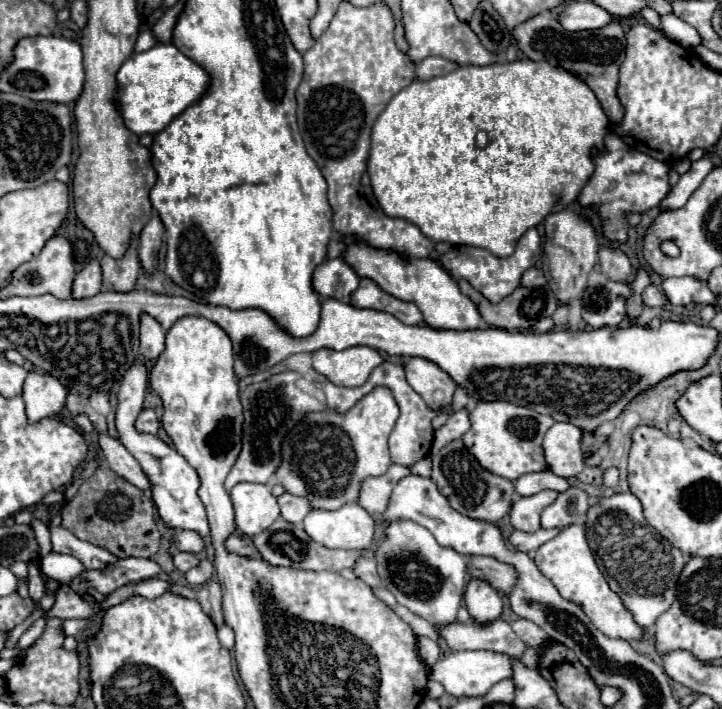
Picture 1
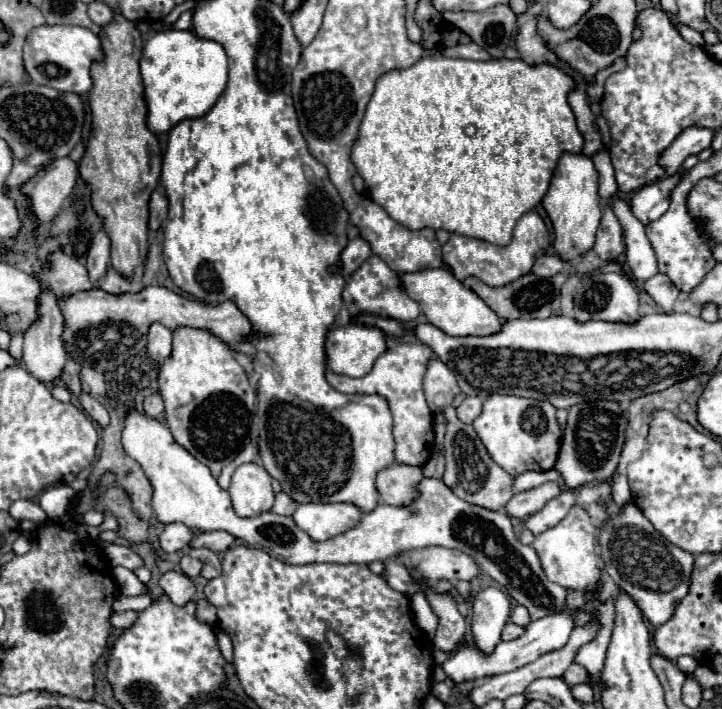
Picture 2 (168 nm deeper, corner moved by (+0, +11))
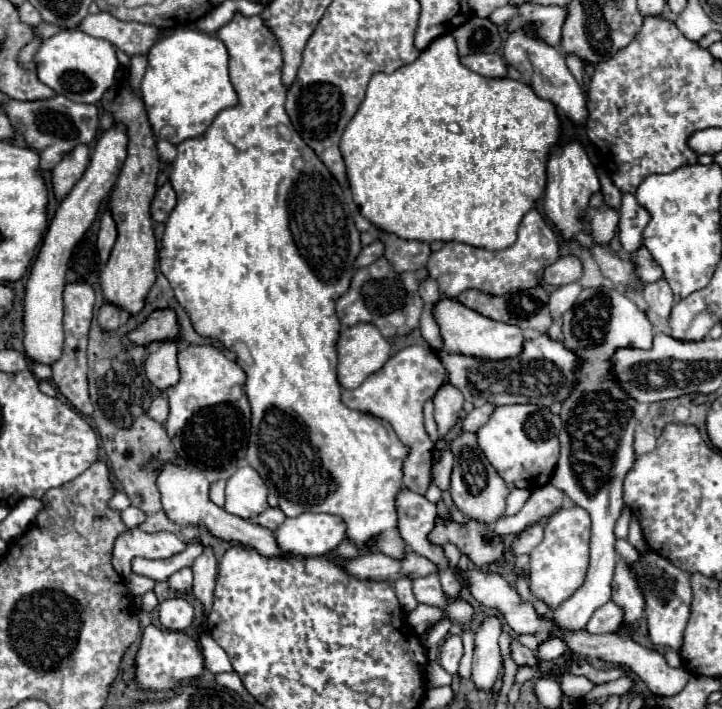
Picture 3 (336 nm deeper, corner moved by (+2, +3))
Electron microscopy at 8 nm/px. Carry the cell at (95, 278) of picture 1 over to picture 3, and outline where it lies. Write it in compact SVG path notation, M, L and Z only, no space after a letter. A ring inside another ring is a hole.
M106 209L104 215L102 215L102 219L100 219L100 233L98 233L98 243L96 243L98 245L98 255L100 255L102 263L108 261L110 251L112 251L112 247L116 243L116 235L118 235L116 223L112 219L110 209Z

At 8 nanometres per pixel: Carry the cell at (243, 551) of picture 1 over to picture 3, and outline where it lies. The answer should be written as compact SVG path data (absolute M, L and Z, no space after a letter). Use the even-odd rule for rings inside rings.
M188 543L182 553L162 559L162 561L142 561L142 557L136 557L132 561L132 571L144 577L150 577L152 581L166 581L172 573L184 567L190 567L200 553L202 553L200 543Z

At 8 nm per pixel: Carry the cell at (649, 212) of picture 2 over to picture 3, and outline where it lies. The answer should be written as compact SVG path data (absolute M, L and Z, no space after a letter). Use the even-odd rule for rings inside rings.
M622 193L618 235L626 253L634 253L642 245L642 229L650 221L650 213L642 209L632 193Z

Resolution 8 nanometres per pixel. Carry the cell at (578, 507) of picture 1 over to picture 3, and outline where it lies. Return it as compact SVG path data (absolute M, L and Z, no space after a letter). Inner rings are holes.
M540 523L524 529L524 531L512 541L510 553L512 553L514 557L518 557L518 555L522 555L522 553L530 553L530 551L538 545L538 541L542 541L542 533L544 533L544 527L542 527Z

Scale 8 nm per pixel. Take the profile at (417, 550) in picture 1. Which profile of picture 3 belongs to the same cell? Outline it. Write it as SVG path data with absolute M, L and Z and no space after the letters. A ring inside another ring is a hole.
M448 635L442 649L440 649L440 665L450 673L458 673L458 663L462 659L462 639L458 635Z

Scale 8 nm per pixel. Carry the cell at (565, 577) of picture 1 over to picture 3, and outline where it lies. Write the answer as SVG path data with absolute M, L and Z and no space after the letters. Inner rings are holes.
M564 507L554 513L544 525L542 543L530 553L530 593L544 601L550 609L560 607L584 581L588 569L588 539L590 517L582 507Z

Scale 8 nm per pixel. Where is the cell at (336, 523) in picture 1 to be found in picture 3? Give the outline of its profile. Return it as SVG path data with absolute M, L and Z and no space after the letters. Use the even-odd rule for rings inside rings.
M302 513L274 531L282 551L298 557L330 555L346 539L346 523L328 513Z

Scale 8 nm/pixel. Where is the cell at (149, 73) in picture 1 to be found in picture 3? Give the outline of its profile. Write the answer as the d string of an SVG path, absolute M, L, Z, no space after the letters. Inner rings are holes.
M184 27L174 29L172 35L150 49L140 93L154 133L158 135L166 125L176 129L176 135L168 137L174 145L200 137L222 109L238 105L238 95L228 77L226 45L216 35Z

